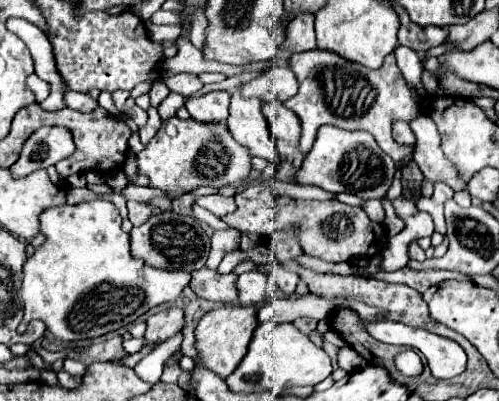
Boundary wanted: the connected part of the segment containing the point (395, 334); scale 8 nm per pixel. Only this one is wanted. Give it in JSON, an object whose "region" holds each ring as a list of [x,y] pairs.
{"region":[[[388,320],[367,323],[367,331],[369,331],[377,341],[391,343],[391,345],[401,345],[401,347],[411,347],[411,349],[417,349],[419,353],[423,353],[425,359],[427,359],[427,365],[429,365],[431,373],[433,373],[437,379],[451,379],[451,377],[463,373],[463,369],[465,369],[467,355],[465,355],[463,347],[461,347],[457,341],[451,341],[451,339],[447,339],[447,337],[435,335],[435,333],[431,333],[431,331],[422,328],[413,328],[400,322]]]}

